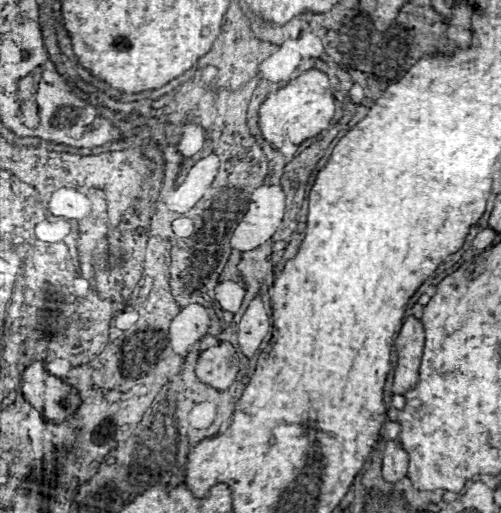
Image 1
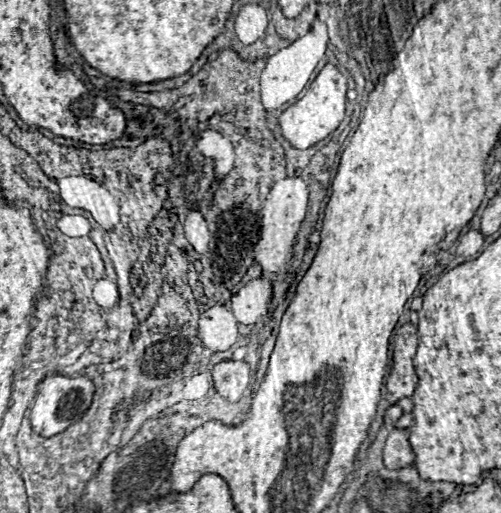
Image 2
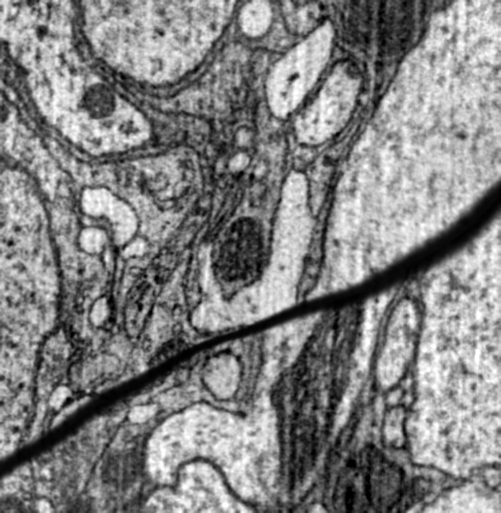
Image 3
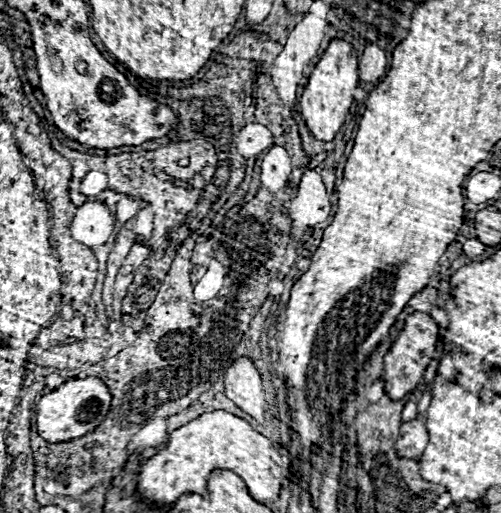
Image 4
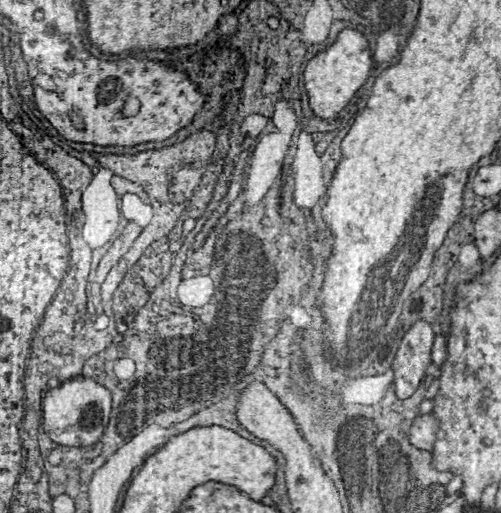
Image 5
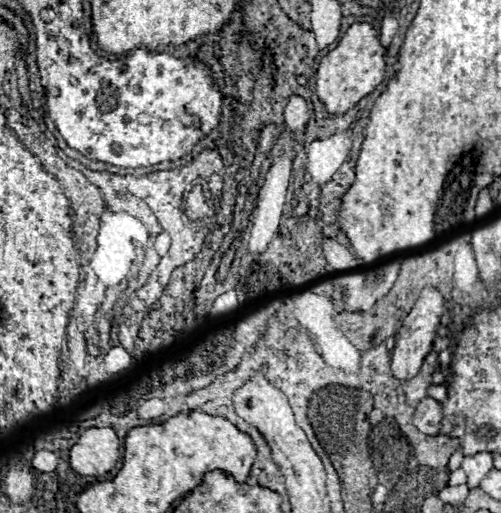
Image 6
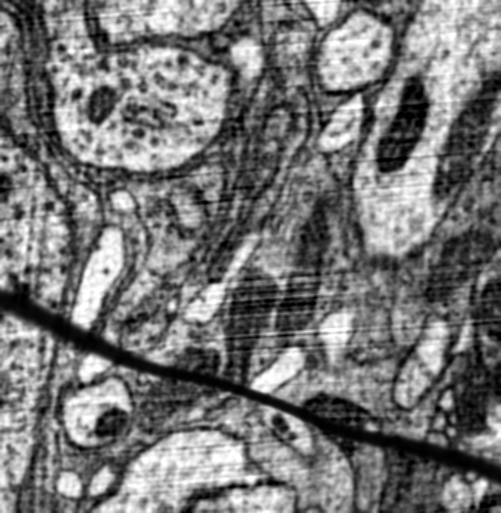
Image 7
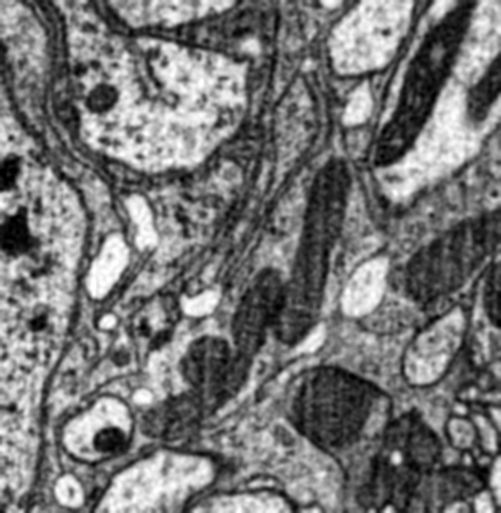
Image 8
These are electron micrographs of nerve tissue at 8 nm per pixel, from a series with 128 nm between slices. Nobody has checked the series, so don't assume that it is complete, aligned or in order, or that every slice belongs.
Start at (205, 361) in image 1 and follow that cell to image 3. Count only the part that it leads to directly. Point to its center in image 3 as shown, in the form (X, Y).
(223, 373)

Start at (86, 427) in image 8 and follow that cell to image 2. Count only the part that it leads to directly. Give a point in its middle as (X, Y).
(60, 402)

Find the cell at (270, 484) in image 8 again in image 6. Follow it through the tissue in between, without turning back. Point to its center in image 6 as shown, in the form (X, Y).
(161, 462)

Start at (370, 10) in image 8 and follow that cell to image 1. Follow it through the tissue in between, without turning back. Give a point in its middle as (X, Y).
(294, 114)

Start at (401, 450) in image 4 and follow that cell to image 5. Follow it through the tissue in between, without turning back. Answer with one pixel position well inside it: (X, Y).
(423, 433)

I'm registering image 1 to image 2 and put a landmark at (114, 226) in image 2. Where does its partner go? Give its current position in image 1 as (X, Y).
(104, 227)

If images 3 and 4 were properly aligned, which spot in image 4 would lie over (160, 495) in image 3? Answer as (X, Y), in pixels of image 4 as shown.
(182, 499)

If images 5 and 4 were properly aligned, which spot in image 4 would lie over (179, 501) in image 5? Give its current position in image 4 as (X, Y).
(192, 489)

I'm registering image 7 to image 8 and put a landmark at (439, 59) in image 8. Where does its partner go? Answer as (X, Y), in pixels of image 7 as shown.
(437, 64)

